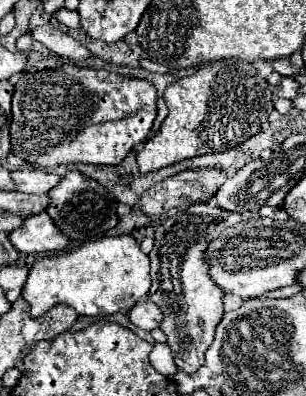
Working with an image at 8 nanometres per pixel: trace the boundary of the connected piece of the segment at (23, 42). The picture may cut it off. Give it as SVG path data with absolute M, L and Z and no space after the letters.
M25 33L23 37L19 37L19 39L17 39L17 49L19 49L19 51L23 51L23 53L33 53L33 51L37 51L37 53L49 53L41 43L33 41L29 33Z

